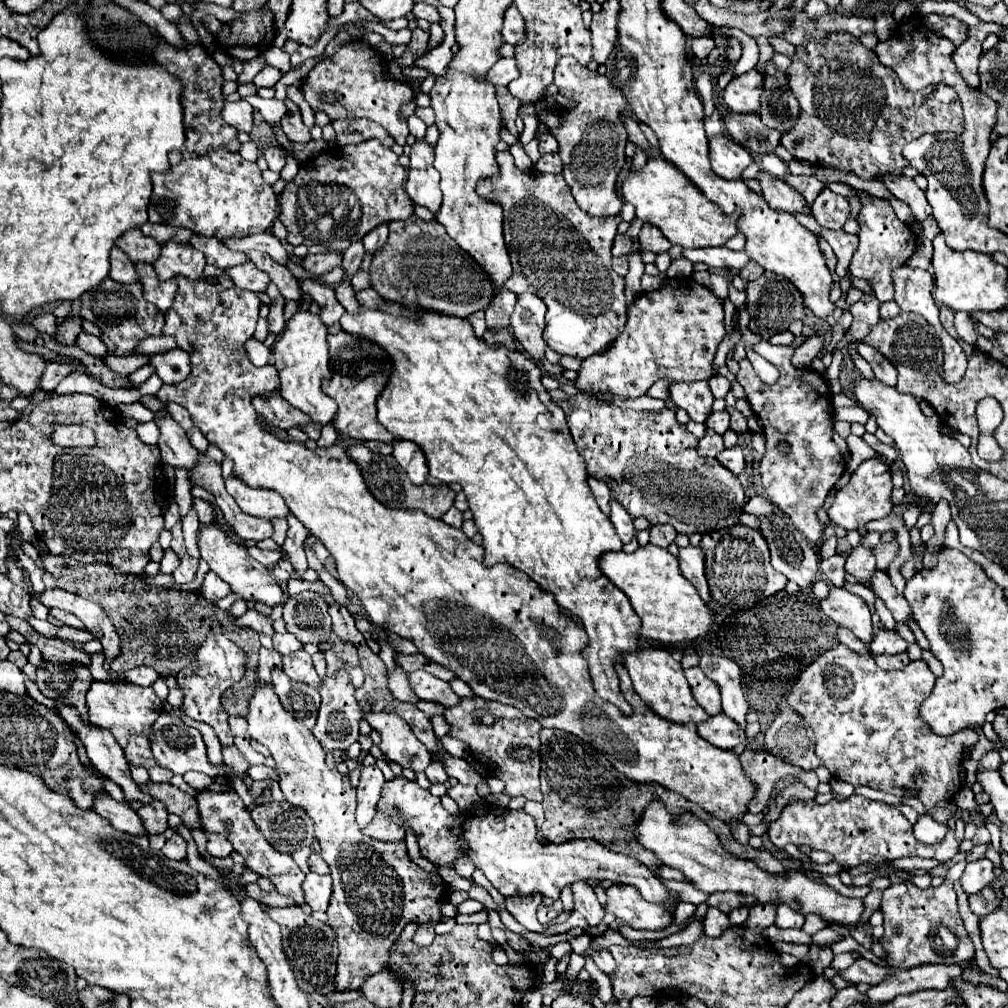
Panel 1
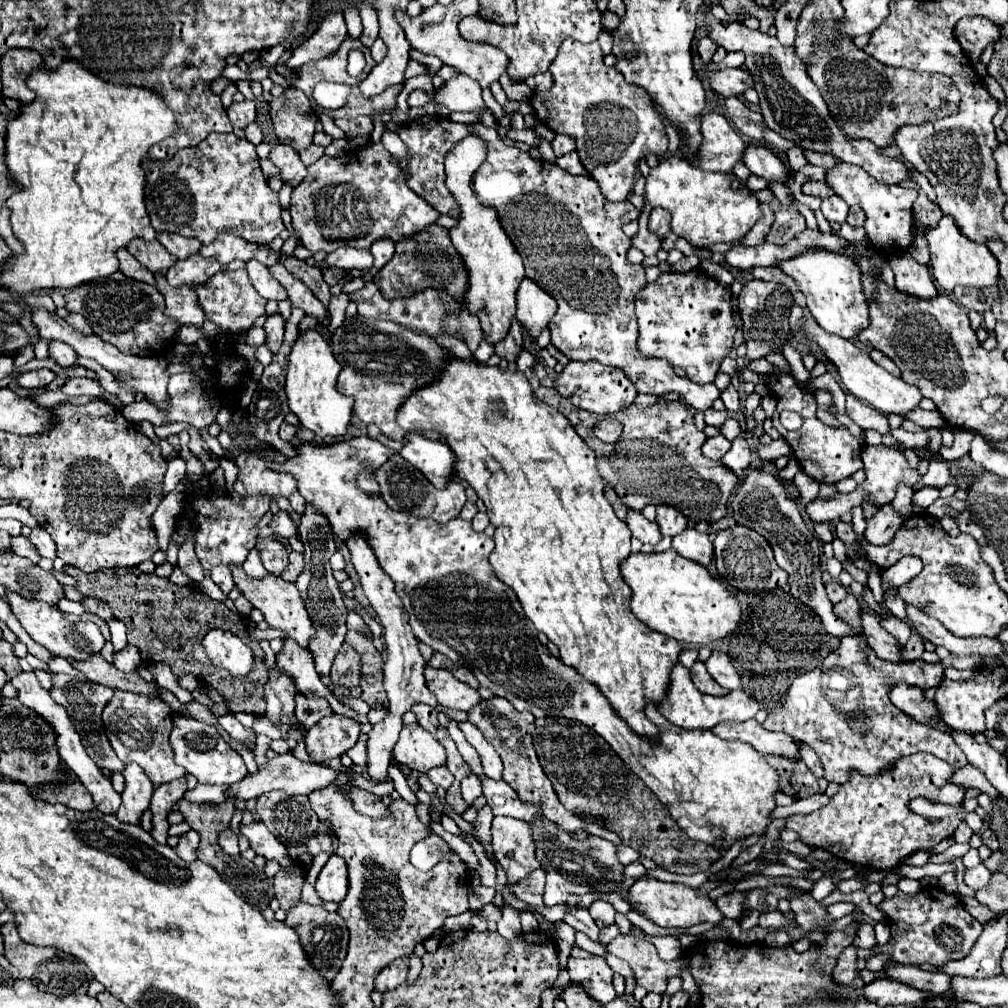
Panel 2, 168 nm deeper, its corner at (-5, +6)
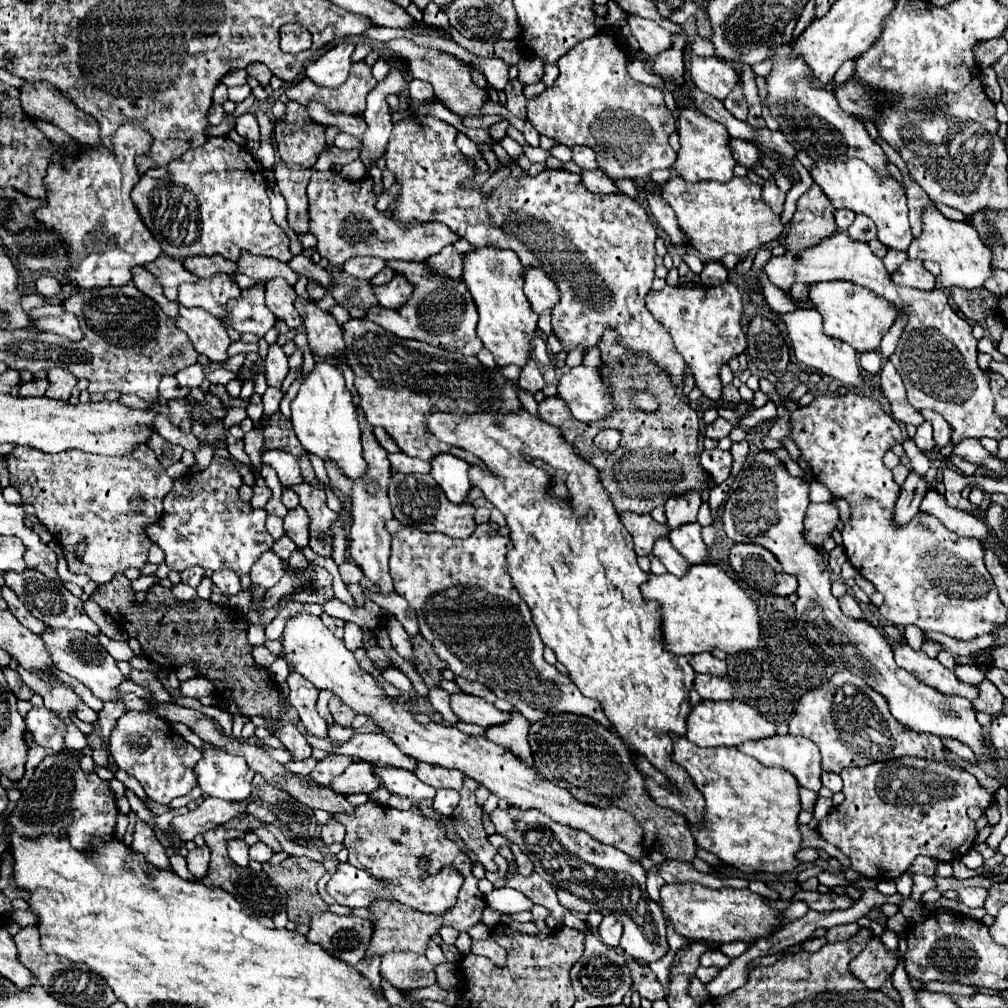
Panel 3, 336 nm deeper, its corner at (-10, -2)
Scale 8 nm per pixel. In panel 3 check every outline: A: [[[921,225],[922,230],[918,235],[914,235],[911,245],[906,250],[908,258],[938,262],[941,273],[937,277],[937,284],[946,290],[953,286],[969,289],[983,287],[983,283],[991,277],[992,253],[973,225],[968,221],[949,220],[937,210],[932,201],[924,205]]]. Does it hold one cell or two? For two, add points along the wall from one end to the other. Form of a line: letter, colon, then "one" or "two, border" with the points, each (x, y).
A: one

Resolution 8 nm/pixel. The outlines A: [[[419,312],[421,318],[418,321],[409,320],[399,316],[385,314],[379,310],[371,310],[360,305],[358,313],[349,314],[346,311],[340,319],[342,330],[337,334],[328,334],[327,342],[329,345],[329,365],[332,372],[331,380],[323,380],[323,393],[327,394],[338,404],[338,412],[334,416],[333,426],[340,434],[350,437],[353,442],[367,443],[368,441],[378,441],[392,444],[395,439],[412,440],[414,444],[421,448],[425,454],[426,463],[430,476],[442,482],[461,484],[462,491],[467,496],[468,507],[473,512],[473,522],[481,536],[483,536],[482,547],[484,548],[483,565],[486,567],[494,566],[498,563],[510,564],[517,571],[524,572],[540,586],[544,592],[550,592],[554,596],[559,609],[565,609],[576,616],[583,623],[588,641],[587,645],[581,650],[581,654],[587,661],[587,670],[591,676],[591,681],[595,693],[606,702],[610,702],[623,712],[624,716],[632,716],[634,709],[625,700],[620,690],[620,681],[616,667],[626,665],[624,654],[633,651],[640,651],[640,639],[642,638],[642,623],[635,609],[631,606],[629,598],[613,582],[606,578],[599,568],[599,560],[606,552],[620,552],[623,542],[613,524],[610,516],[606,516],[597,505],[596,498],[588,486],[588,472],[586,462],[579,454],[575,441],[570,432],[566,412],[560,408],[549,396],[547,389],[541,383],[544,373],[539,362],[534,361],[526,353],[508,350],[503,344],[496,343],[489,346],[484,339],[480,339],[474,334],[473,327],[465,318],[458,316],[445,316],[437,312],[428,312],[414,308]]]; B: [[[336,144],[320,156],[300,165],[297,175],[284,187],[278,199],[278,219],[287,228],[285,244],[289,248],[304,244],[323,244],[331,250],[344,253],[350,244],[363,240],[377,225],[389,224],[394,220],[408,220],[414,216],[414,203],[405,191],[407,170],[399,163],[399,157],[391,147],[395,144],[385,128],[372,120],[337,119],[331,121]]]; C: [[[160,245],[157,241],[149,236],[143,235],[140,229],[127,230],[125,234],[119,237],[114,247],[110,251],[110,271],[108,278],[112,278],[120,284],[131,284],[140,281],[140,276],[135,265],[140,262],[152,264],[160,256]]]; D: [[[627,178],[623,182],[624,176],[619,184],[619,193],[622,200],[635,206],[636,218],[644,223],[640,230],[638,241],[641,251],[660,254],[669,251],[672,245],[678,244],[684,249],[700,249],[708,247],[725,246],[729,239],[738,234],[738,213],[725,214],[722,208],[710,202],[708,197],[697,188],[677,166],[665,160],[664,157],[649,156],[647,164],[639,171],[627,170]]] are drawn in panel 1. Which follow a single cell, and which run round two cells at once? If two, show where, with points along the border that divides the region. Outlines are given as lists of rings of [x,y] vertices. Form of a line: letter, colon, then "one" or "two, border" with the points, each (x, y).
A: two, border (342, 330), (372, 340), (388, 354), (392, 369), (377, 397), (376, 417), (397, 437)
B: two, border (335, 144), (354, 144), (374, 138), (390, 148)
C: two, border (114, 247), (118, 247), (134, 265)
D: two, border (644, 223), (651, 223), (655, 226), (671, 245)

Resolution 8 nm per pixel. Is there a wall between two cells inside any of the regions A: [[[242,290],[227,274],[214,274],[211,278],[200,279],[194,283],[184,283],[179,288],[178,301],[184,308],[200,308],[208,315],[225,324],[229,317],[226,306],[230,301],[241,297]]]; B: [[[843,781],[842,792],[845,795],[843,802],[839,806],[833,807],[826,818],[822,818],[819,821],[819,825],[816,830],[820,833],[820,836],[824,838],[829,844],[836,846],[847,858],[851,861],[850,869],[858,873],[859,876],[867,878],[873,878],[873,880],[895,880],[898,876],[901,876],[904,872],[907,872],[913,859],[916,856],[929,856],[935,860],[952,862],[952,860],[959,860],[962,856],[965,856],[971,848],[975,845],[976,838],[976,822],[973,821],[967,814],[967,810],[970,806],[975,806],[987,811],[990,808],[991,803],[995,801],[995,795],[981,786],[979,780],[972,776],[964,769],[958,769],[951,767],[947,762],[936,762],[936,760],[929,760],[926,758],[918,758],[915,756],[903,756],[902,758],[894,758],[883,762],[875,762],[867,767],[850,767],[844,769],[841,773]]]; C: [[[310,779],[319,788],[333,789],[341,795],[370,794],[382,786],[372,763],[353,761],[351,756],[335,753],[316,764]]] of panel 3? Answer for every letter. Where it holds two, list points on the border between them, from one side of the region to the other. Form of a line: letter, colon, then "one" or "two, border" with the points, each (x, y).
A: one
B: one
C: two, border (354, 761), (330, 785), (331, 788)

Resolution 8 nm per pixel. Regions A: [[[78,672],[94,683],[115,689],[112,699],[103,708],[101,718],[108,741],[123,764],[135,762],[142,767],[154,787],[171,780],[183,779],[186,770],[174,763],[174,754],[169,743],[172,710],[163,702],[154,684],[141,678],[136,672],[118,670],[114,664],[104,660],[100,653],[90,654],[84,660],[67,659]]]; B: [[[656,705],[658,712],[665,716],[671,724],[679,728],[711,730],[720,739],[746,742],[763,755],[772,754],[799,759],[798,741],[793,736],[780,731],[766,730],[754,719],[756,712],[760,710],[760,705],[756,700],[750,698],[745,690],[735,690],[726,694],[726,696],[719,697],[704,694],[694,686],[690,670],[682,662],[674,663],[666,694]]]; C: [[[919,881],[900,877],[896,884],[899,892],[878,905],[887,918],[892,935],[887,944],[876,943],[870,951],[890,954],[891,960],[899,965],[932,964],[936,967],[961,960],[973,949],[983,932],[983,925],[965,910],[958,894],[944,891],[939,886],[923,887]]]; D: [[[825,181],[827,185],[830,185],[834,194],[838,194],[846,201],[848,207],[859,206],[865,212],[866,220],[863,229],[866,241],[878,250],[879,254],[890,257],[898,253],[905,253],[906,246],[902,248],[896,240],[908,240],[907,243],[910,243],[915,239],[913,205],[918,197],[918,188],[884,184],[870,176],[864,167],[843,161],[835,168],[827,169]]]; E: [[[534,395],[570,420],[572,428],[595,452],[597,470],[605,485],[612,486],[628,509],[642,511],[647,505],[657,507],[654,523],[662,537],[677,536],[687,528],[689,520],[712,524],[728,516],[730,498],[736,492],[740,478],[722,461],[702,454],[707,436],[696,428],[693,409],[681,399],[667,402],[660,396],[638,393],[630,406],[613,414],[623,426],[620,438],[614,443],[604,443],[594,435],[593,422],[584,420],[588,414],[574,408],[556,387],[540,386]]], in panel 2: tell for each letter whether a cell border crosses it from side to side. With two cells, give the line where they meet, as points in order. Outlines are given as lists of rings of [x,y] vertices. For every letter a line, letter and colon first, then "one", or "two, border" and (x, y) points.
A: two, border (115, 689), (118, 688), (158, 697)
B: two, border (753, 719), (719, 721), (711, 729)
C: two, border (925, 888), (920, 889), (916, 893), (899, 891)
D: one
E: two, border (656, 506), (659, 504), (670, 505), (688, 520)

